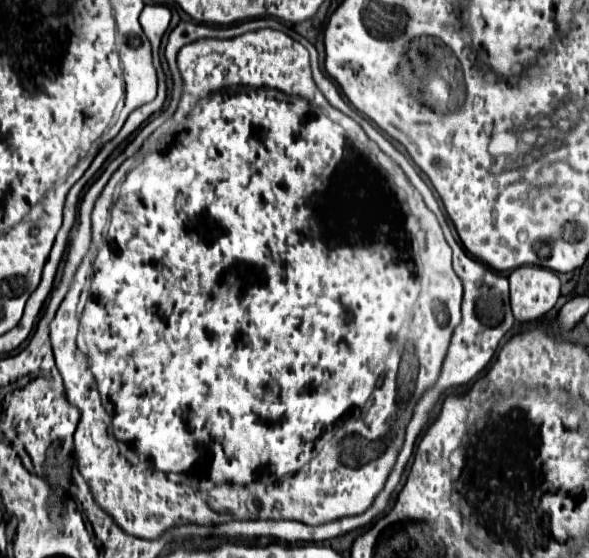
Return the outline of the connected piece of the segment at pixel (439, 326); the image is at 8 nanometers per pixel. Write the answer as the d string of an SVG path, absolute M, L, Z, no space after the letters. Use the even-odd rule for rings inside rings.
M259 29L259 31L251 31L251 33L245 33L245 35L239 35L239 37L233 37L233 39L199 39L199 41L193 41L189 45L185 45L181 51L179 51L179 57L177 57L177 65L179 65L179 71L181 71L181 77L183 77L183 95L181 95L181 101L179 101L179 107L173 114L171 119L168 119L165 124L162 124L157 130L155 130L151 136L144 142L140 150L129 159L125 160L122 165L114 172L107 185L103 189L101 195L97 199L92 215L92 236L95 241L95 229L93 225L103 225L109 229L107 231L107 237L103 239L103 247L99 247L99 251L93 251L93 275L91 275L91 283L89 283L89 291L91 291L91 299L85 303L83 307L83 313L79 313L77 305L79 305L79 297L83 293L83 287L85 283L83 281L75 281L75 276L71 285L73 285L73 291L68 291L64 300L62 301L59 309L57 310L57 317L53 319L51 323L51 343L53 343L53 353L55 353L55 361L57 361L57 369L65 381L65 391L67 391L67 399L79 407L81 411L81 421L77 425L77 431L75 431L75 449L77 449L77 457L79 457L79 471L81 475L85 477L85 481L89 483L91 487L91 493L95 497L95 501L101 505L103 511L107 511L115 523L127 531L129 535L135 535L135 537L141 537L141 539L159 539L163 533L167 533L171 527L177 527L177 525L187 525L187 523L195 523L195 525L205 525L205 527L211 527L211 525L221 525L221 523L229 523L229 521L247 521L247 519L289 519L289 521L301 521L305 525L321 525L321 523L327 523L327 521L335 521L335 519L341 519L341 517L349 517L349 515L359 515L363 513L375 499L375 493L379 493L383 489L383 483L397 459L397 451L403 443L403 435L405 435L405 427L411 419L411 413L413 413L413 405L419 401L419 397L425 393L427 387L431 387L431 383L435 383L437 375L439 375L439 367L445 359L445 353L447 353L447 347L449 347L449 341L451 341L451 331L455 329L455 325L459 325L459 319L461 319L461 303L447 303L447 299L443 299L443 295L447 295L447 289L455 291L455 295L463 295L463 287L459 287L459 277L455 275L453 267L451 267L451 247L447 245L447 241L444 239L442 229L436 216L426 207L419 193L411 185L407 177L403 175L403 171L399 171L399 167L395 167L395 163L391 163L391 159L387 159L387 155L383 155L375 143L371 143L365 135L363 135L363 129L353 121L349 119L347 115L341 113L341 111L332 107L324 95L319 91L315 85L315 81L311 79L311 67L309 67L309 53L307 49L297 43L295 39L291 39L289 35L285 35L283 31L275 31L275 29ZM182 105L183 107L189 107L189 105L195 105L193 111L185 117L185 121L182 121ZM401 209L403 212L403 219L405 219L405 230L409 234L412 248L412 261L414 264L414 272L411 271L411 259L409 259L409 239L407 239L407 233L399 227L403 225L403 219L399 217L401 215ZM411 351L415 355L417 361L401 361L403 352ZM271 381L277 381L279 385L279 393L269 391L267 393L267 385ZM337 427L343 427L345 429L345 437L337 443L337 449L339 449L339 461L335 465L311 465L311 469L307 473L299 473L303 469L303 465L307 465L307 459L311 459L313 455L313 447L319 439L331 439L335 429ZM251 483L271 483L271 485L277 485L271 489L271 499L259 499L259 495L255 495L255 487L251 487Z

